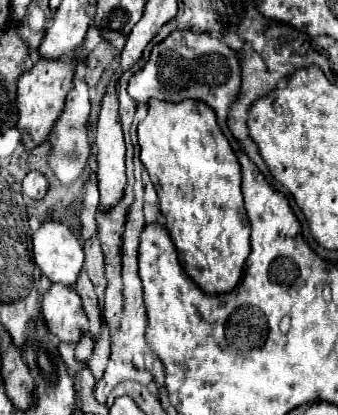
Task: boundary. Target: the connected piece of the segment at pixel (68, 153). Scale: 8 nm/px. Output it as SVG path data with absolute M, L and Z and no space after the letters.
M76 75L74 77L74 89L66 97L66 109L52 129L52 135L56 137L56 143L52 145L52 151L48 155L48 165L52 167L56 179L60 179L60 183L64 183L64 185L72 183L82 173L82 169L86 165L86 159L88 159L88 153L90 153L90 141L88 141L88 133L86 133L88 113L90 113L88 85L82 77Z

